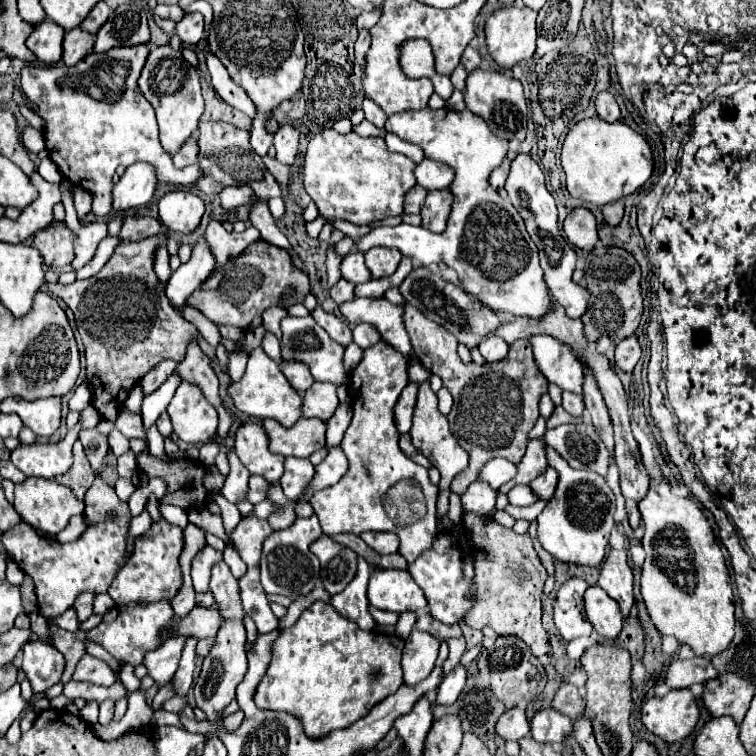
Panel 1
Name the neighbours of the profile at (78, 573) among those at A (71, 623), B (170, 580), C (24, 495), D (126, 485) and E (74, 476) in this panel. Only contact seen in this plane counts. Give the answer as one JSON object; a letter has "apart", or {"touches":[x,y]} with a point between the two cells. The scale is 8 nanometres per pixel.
{"A":{"touches":[63,613]},"B":{"touches":[118,571]},"C":{"touches":[32,527]},"D":{"touches":[117,496]},"E":{"touches":[89,487]}}

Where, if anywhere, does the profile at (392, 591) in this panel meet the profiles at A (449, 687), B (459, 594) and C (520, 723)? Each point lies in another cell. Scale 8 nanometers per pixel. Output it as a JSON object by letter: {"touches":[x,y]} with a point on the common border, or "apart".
{"A":"apart","B":{"touches":[420,588]},"C":"apart"}

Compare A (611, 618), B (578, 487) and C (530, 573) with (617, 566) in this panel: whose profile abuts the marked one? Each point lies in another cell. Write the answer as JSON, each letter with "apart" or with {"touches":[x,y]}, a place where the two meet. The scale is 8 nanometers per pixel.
{"A":{"touches":[612,599]},"B":{"touches":[604,558]},"C":"apart"}

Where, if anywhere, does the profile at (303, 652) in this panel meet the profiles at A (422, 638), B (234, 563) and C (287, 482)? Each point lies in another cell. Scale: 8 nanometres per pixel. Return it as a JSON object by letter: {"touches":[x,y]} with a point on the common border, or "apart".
{"A":{"touches":[401,662]},"B":"apart","C":"apart"}

